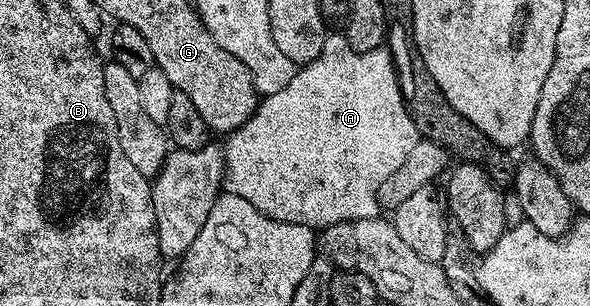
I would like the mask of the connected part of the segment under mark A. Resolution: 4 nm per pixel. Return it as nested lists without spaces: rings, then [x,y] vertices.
[[[389,48],[373,49],[370,53],[321,53],[312,64],[299,68],[295,72],[292,83],[288,87],[280,87],[280,91],[267,93],[259,100],[258,110],[242,124],[240,129],[235,129],[224,141],[226,154],[226,175],[224,185],[229,192],[240,195],[240,199],[248,199],[256,211],[268,215],[277,221],[287,221],[303,225],[315,231],[329,229],[332,225],[345,225],[351,221],[369,221],[379,216],[380,202],[378,192],[380,187],[392,175],[396,175],[404,159],[408,159],[408,151],[416,147],[419,141],[416,123],[408,115],[406,105],[402,102],[402,88],[398,85],[398,76],[394,70],[394,60],[390,57]]]

